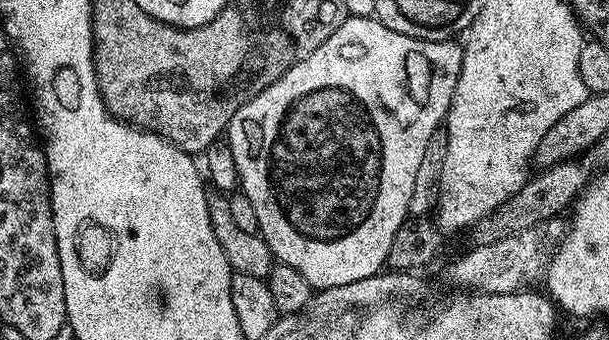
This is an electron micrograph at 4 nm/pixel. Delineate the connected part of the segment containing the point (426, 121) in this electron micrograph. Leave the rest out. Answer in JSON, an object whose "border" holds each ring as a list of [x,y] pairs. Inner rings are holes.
{"border":[[[349,17],[338,29],[334,29],[334,34],[323,45],[314,49],[314,53],[297,58],[292,68],[282,73],[282,77],[278,77],[274,85],[262,89],[258,97],[246,101],[246,105],[242,105],[238,113],[234,113],[228,123],[226,142],[234,153],[234,165],[238,165],[239,190],[250,201],[250,205],[254,205],[254,214],[258,217],[260,226],[258,234],[266,241],[279,262],[290,265],[290,269],[298,269],[298,273],[302,273],[302,277],[306,277],[306,281],[314,289],[350,285],[350,281],[362,281],[371,275],[381,274],[388,262],[394,233],[398,233],[405,219],[409,218],[410,193],[414,193],[414,181],[418,177],[418,165],[422,165],[426,145],[430,137],[441,130],[448,118],[448,111],[452,108],[463,56],[463,46],[456,39],[415,39],[402,33],[394,33],[394,29],[386,29],[386,25],[382,25],[375,17]]]}

